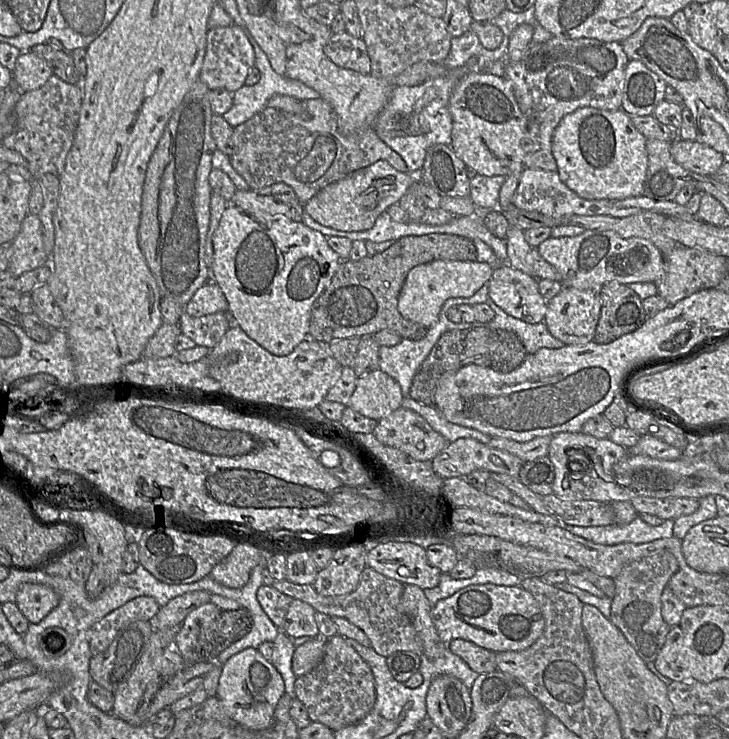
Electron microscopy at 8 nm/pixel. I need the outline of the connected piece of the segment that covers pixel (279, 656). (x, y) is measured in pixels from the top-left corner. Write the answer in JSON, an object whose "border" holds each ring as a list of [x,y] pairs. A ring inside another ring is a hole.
{"border":[[[279,630],[273,644],[274,652],[270,662],[284,680],[285,693],[296,698],[295,680],[297,676],[292,671],[292,657],[296,647],[293,640],[283,630]]]}

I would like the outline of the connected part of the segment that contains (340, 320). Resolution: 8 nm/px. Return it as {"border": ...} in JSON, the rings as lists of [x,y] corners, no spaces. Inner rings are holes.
{"border":[[[431,233],[420,236],[409,235],[399,238],[381,253],[367,255],[360,260],[343,260],[327,287],[312,306],[309,337],[329,344],[333,340],[351,337],[371,337],[381,330],[390,330],[403,339],[421,340],[428,328],[405,319],[398,311],[398,297],[408,272],[415,266],[434,260],[476,261],[476,247],[472,240],[447,233]]]}

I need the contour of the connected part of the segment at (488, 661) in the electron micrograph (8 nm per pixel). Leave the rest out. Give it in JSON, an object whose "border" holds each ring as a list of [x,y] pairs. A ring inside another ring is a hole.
{"border":[[[454,639],[447,644],[447,648],[462,658],[468,666],[478,674],[497,670],[496,652],[485,649],[477,644],[464,640]]]}

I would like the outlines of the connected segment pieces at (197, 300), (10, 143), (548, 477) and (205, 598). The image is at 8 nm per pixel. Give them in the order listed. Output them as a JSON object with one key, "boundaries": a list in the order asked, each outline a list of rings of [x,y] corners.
{"boundaries":[[[[211,270],[210,279],[200,287],[184,311],[191,317],[201,317],[217,312],[228,312],[228,303],[220,287],[212,280]]],[[[53,73],[42,86],[21,93],[15,107],[16,126],[2,139],[1,144],[18,151],[26,159],[26,167],[33,178],[39,178],[45,173],[62,173],[73,144],[82,97],[82,82],[71,84]]],[[[547,455],[527,462],[520,469],[518,479],[537,494],[553,494],[554,466]]],[[[194,591],[173,598],[165,606],[160,607],[152,619],[152,631],[153,629],[181,626],[192,610],[210,601],[211,595],[207,591]]]]}

